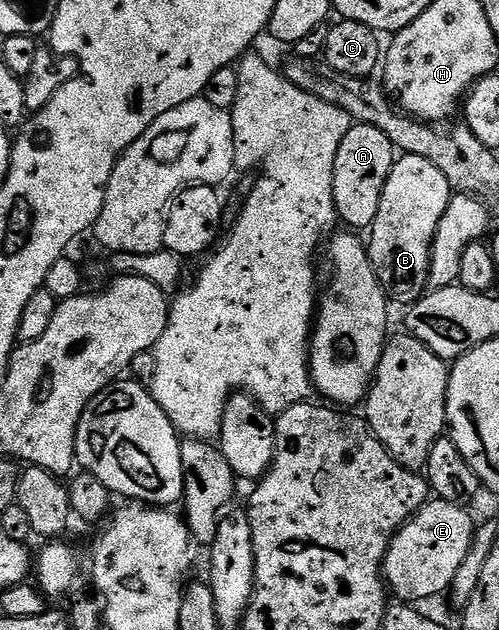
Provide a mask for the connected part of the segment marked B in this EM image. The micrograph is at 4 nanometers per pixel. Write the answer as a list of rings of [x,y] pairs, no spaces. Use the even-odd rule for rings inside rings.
[[[399,155],[388,174],[388,182],[384,182],[384,194],[380,198],[380,210],[376,210],[376,218],[368,235],[368,251],[370,262],[382,283],[387,297],[403,306],[409,306],[415,300],[422,299],[428,288],[430,278],[430,251],[436,238],[436,226],[440,226],[440,218],[444,218],[444,210],[448,210],[448,202],[452,189],[448,178],[428,162],[428,158]]]

